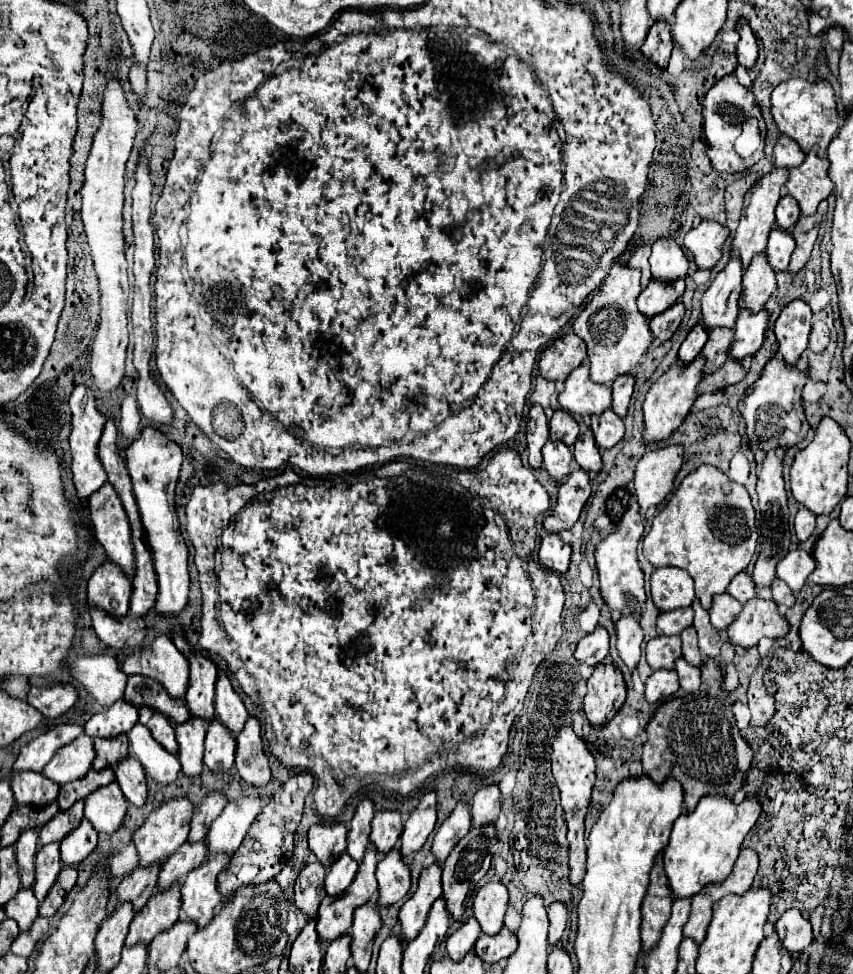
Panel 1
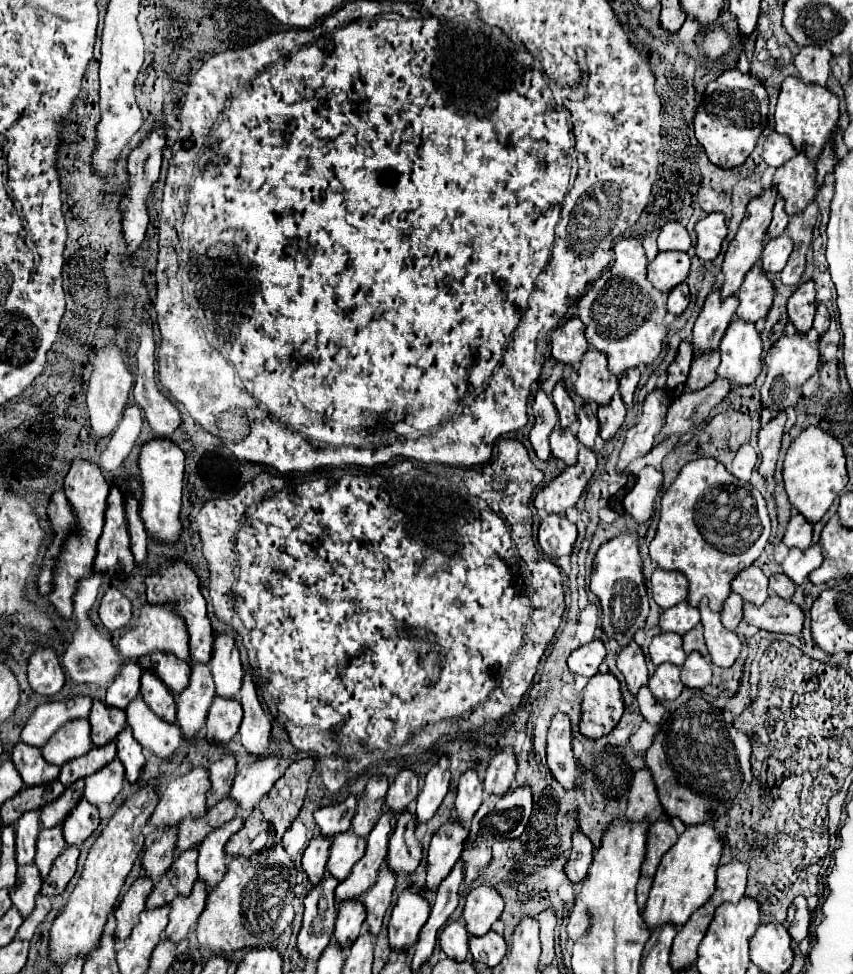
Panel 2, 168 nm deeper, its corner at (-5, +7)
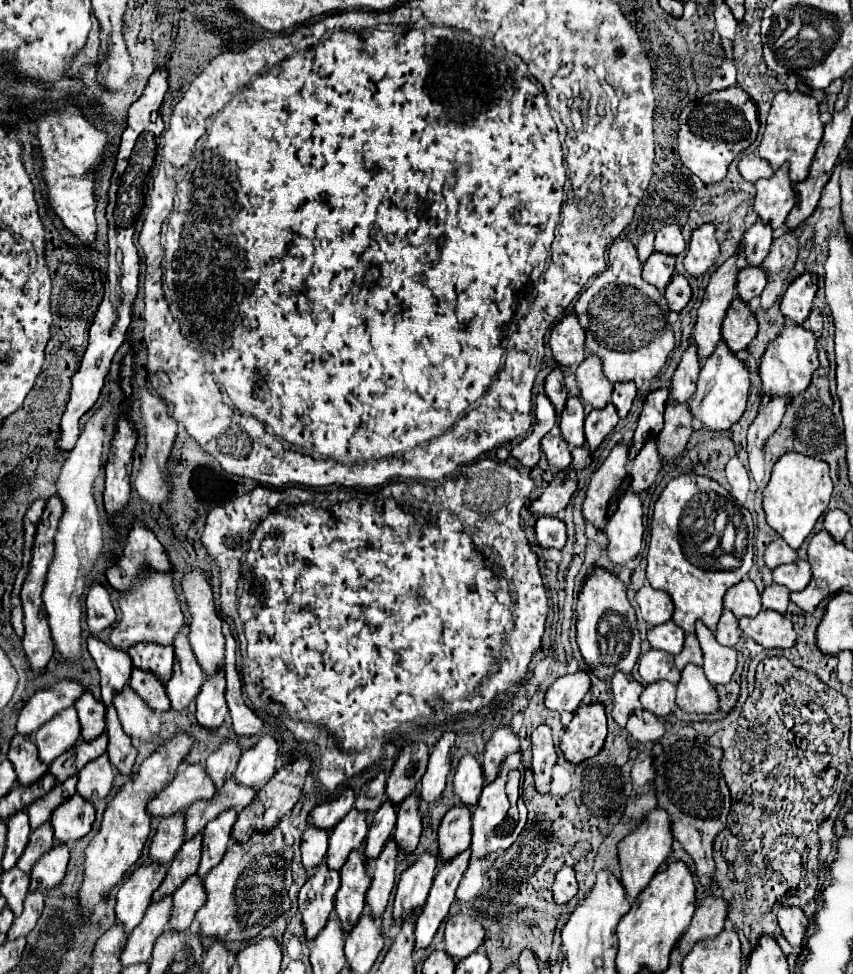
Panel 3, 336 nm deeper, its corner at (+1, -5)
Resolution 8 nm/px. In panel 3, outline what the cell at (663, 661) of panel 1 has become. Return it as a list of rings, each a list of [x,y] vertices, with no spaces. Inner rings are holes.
[[[649,650],[639,658],[639,674],[645,684],[657,682],[657,680],[669,680],[671,684],[679,682],[679,670],[673,664],[673,658],[669,652],[663,650]]]

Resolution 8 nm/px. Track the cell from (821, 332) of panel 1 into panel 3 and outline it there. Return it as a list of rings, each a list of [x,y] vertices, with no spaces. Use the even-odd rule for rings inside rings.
[[[813,308],[811,310],[811,314],[809,314],[807,322],[805,322],[805,328],[811,330],[815,336],[821,334],[821,330],[823,330],[823,316],[821,316],[821,310],[819,308]]]

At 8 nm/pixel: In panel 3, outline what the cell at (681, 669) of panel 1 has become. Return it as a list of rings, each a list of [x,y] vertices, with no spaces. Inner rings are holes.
[[[687,664],[677,684],[677,706],[685,712],[711,714],[719,708],[719,698],[713,686],[705,680],[703,668]]]

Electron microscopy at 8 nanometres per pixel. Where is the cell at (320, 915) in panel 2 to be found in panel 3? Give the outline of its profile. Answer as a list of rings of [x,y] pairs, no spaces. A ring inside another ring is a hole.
[[[321,864],[301,888],[299,912],[307,940],[315,940],[315,936],[325,928],[329,914],[333,910],[337,890],[339,890],[339,874],[331,872],[327,864]]]

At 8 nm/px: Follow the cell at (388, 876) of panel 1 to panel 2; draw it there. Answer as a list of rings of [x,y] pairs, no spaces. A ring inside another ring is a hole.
[[[405,810],[401,816],[397,816],[395,830],[389,838],[389,854],[387,854],[387,864],[389,868],[397,874],[409,874],[413,872],[419,862],[421,862],[421,842],[415,838],[415,816]]]

